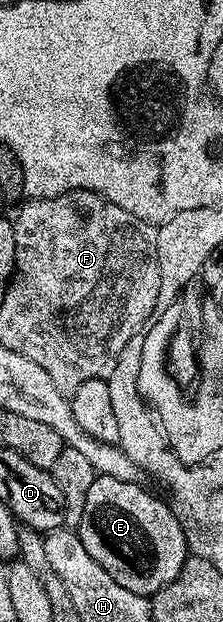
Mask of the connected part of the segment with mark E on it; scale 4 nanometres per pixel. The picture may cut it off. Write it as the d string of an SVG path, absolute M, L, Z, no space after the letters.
M95 474L92 486L88 488L88 497L84 497L84 513L76 524L84 549L92 553L92 561L103 567L108 577L116 581L116 585L124 585L124 589L137 595L153 597L160 589L164 589L164 585L176 581L188 558L187 528L176 514L175 508L163 499L153 495L142 483L120 481L117 477Z

